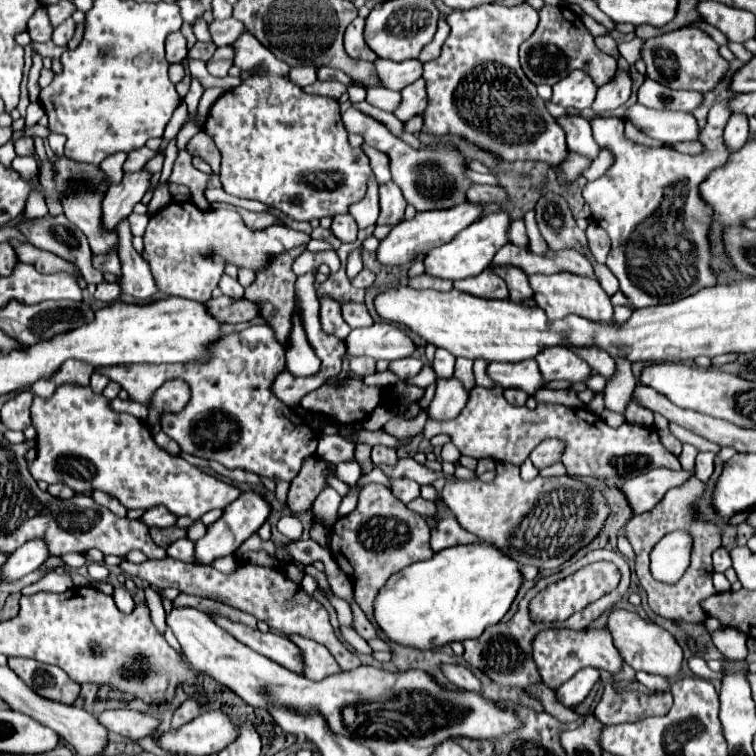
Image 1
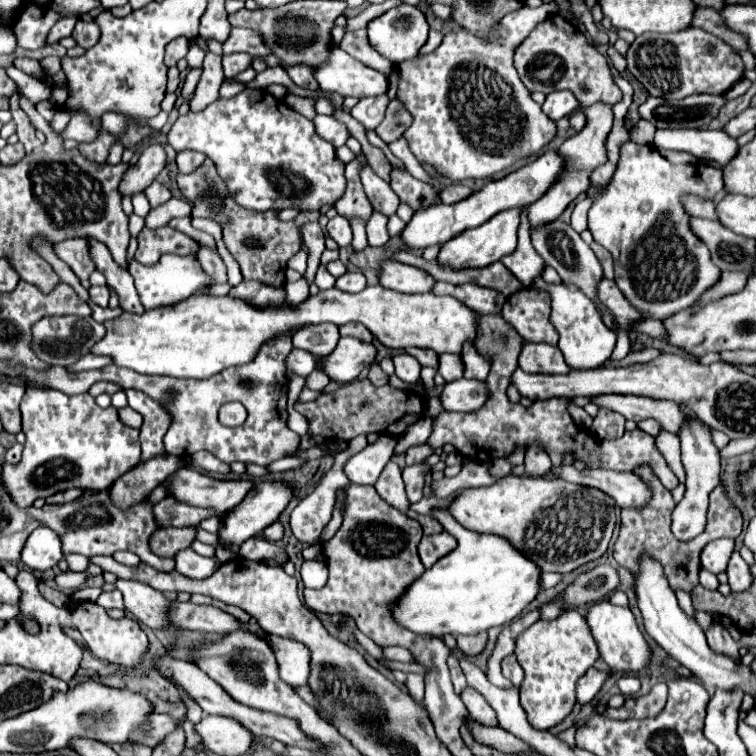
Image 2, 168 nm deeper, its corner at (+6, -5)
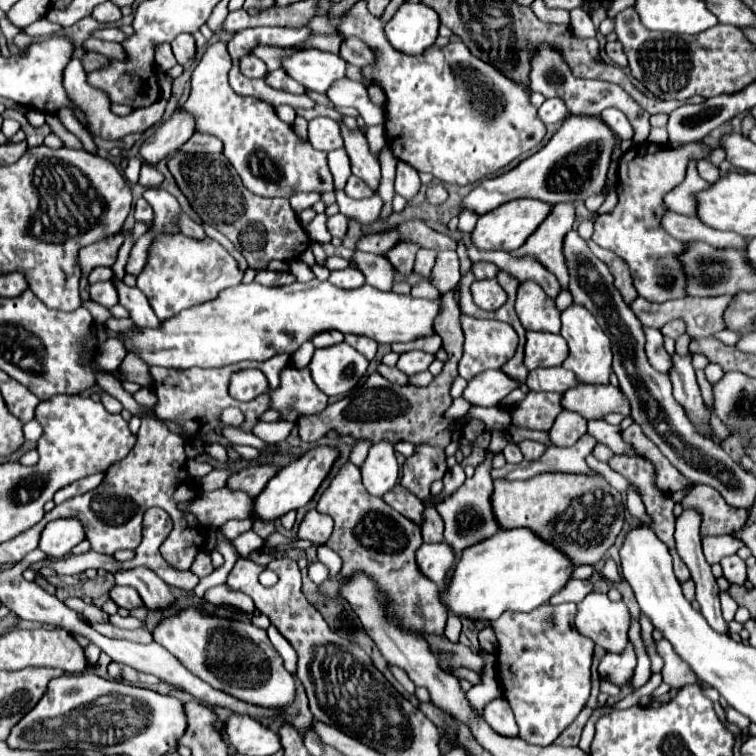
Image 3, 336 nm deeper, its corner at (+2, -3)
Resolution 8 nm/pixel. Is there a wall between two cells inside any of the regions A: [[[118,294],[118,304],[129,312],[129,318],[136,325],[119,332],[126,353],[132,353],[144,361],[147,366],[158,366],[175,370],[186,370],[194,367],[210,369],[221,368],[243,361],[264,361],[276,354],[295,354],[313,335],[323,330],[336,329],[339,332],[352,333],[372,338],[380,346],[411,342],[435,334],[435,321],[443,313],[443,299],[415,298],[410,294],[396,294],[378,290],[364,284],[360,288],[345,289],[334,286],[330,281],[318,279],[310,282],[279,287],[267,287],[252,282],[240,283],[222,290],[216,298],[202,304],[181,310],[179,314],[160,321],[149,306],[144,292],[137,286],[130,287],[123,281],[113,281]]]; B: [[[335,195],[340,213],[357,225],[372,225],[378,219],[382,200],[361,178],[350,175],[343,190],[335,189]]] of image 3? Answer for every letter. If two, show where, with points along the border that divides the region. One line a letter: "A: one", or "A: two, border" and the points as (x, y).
A: two, border (161, 321), (156, 326), (134, 325)
B: two, border (342, 191), (349, 197), (358, 199), (370, 197), (375, 192)

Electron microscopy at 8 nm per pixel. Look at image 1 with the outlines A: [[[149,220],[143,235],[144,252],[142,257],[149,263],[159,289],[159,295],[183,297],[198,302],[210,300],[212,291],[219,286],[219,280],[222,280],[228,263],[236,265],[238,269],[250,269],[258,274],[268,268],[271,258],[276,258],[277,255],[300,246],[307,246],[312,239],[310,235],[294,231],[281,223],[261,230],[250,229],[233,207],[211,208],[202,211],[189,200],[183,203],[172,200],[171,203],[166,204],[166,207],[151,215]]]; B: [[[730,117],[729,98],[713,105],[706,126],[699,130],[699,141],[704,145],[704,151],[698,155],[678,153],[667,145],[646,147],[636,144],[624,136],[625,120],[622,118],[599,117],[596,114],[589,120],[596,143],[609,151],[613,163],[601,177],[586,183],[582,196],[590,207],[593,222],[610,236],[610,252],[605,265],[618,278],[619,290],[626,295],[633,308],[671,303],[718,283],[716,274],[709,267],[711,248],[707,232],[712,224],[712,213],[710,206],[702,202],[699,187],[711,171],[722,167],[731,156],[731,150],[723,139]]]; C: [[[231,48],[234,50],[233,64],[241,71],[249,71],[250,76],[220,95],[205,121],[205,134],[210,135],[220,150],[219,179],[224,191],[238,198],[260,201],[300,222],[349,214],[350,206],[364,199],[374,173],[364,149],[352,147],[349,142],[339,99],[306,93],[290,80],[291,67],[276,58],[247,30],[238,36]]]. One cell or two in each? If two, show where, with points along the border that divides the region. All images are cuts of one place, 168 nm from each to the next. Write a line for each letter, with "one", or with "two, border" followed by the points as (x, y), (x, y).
A: one
B: one
C: one

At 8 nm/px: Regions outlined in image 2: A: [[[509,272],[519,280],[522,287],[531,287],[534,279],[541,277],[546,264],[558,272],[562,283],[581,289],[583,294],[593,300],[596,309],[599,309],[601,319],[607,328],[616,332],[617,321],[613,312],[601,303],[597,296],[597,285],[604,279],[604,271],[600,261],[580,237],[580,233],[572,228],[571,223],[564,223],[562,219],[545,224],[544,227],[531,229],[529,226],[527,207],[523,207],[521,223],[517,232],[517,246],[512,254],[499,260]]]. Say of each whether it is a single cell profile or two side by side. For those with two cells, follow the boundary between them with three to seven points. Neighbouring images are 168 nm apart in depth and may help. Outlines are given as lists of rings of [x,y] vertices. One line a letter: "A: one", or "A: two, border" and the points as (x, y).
A: two, border (531, 229), (531, 244), (546, 263)

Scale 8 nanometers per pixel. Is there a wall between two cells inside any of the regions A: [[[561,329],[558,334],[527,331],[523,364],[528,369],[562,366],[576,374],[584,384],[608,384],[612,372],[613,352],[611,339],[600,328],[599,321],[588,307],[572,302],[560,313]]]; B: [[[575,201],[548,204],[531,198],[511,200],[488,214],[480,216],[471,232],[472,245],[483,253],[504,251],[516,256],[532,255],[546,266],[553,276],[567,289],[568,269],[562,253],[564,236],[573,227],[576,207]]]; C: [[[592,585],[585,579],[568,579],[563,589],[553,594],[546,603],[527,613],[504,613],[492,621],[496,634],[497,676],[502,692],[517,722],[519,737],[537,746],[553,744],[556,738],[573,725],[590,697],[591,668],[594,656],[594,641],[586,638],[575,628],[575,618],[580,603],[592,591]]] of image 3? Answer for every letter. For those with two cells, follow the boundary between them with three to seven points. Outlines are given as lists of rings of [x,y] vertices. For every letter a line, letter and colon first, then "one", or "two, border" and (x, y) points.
A: two, border (559, 332), (568, 349), (568, 355), (563, 360), (562, 365)
B: two, border (552, 205), (526, 241), (511, 253)
C: two, border (548, 603), (562, 603), (576, 603)

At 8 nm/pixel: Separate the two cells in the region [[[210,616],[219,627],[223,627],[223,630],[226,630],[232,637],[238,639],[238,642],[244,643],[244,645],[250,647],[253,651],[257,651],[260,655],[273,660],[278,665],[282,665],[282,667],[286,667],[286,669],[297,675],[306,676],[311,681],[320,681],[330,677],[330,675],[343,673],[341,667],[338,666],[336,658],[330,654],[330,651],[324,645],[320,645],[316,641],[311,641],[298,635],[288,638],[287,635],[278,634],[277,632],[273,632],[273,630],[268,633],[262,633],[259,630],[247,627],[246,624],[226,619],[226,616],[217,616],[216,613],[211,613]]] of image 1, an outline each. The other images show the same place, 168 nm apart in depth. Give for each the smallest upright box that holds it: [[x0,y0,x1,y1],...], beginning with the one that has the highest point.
[[210,613,305,676],[289,635,343,681]]

